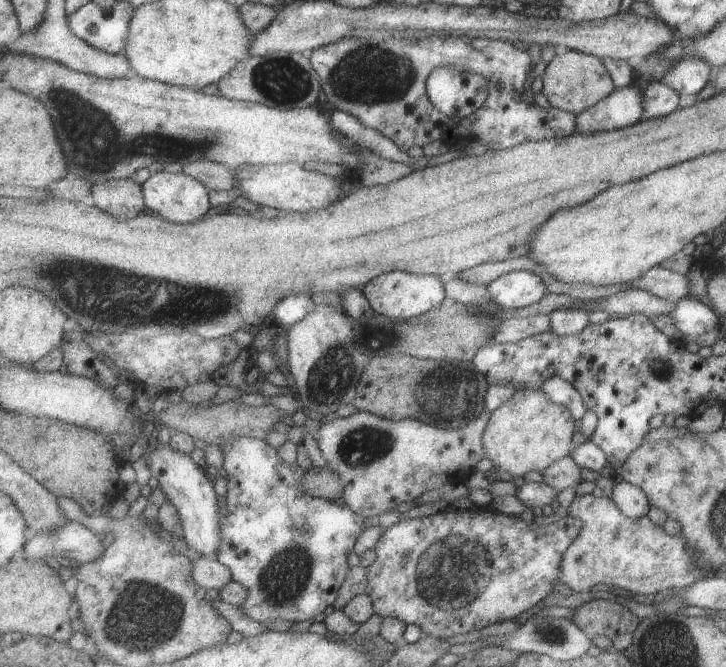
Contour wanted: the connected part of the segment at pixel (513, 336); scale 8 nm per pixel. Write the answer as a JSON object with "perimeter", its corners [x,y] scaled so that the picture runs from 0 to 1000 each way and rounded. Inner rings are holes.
{"perimeter":[[[737,471],[736,474],[696,478],[682,495],[674,517],[693,514],[712,514],[731,502],[751,498],[758,492],[755,471]]]}

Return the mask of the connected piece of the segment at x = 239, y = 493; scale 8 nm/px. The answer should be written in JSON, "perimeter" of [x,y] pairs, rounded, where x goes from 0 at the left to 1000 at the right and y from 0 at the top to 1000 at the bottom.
{"perimeter":[[[318,657],[310,663],[307,699],[313,709],[313,774],[304,777],[304,822],[296,837],[313,847],[321,871],[331,873],[343,885],[343,897],[331,909],[332,916],[354,933],[420,933],[431,931],[439,919],[450,919],[467,900],[470,880],[481,864],[478,834],[490,828],[492,810],[507,792],[500,789],[503,774],[492,771],[472,751],[452,750],[426,741],[419,717],[423,705],[406,696],[395,696],[383,672],[360,657]]]}

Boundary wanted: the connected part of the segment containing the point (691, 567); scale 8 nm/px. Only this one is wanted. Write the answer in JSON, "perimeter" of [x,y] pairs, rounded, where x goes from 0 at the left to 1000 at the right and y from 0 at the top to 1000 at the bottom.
{"perimeter":[[[806,741],[791,744],[787,756],[778,762],[787,775],[798,777],[802,784],[799,805],[782,820],[773,837],[771,873],[781,877],[787,888],[807,888],[817,876],[836,876],[850,882],[850,886],[865,888],[871,892],[904,891],[919,882],[938,883],[961,868],[966,868],[971,858],[971,849],[960,849],[955,840],[960,831],[949,825],[949,819],[941,813],[935,799],[928,804],[916,801],[912,789],[902,789],[894,777],[864,777],[847,759],[846,753],[836,745],[817,745]]]}

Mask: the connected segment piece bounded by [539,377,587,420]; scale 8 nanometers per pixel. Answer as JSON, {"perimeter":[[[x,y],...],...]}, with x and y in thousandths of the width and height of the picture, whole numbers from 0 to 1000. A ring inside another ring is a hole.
{"perimeter":[[[759,565],[751,570],[742,582],[755,594],[756,603],[764,603],[778,609],[778,615],[788,618],[789,627],[800,627],[806,621],[806,606],[800,603],[798,588],[782,573],[773,570],[770,565]]]}

